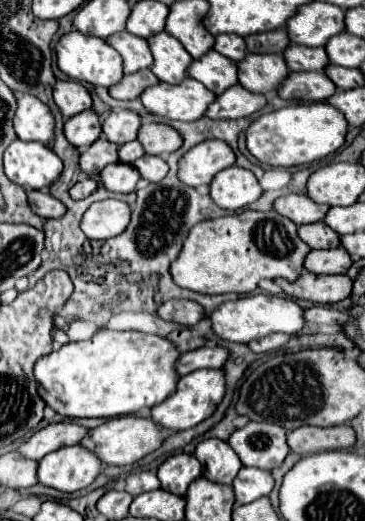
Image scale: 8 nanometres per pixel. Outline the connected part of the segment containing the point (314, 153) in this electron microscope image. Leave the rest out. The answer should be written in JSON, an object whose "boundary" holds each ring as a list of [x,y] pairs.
{"boundary":[[[303,103],[289,105],[255,119],[247,129],[247,147],[265,165],[295,167],[335,153],[345,143],[345,133],[347,121],[331,103]]]}

